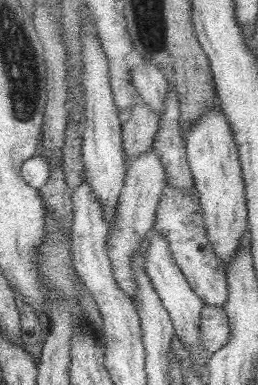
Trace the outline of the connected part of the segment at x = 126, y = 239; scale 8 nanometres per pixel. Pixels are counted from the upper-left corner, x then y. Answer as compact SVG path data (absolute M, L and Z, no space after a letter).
M152 150L140 154L136 158L131 158L128 162L124 185L118 192L118 205L114 225L107 232L107 256L112 269L114 282L118 283L118 288L133 301L136 285L132 281L131 259L133 253L139 248L141 239L145 233L151 230L154 222L154 211L156 210L162 189L165 185L166 172L162 170L162 162L158 160L158 154Z

